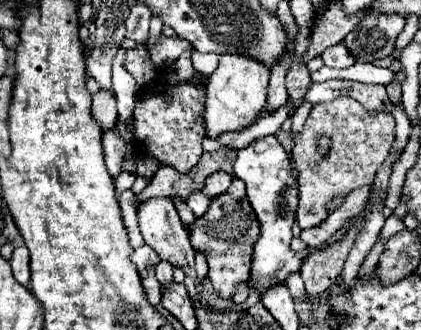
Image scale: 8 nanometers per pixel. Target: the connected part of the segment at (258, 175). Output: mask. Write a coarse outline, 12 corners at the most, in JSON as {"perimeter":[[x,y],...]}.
{"perimeter":[[276,136],[238,150],[260,220],[252,286],[262,294],[316,252],[292,252],[298,180]]}

